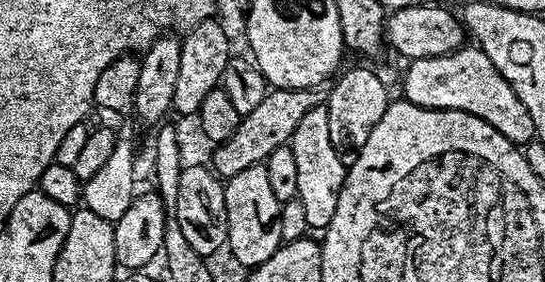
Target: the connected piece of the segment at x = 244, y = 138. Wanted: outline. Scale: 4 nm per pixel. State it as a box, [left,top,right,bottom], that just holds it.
[212,87,323,179]

